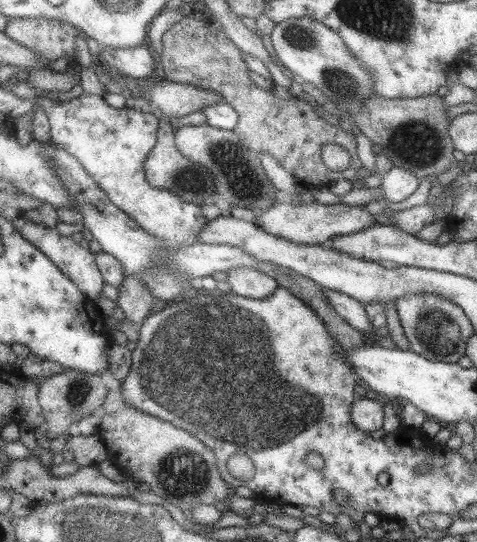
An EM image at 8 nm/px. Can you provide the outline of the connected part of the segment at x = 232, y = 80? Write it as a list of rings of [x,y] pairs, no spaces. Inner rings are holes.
[[[183,16],[178,22],[172,24],[161,36],[162,53],[157,59],[160,76],[176,83],[185,83],[193,86],[212,90],[224,99],[228,107],[238,114],[233,133],[238,137],[240,144],[250,151],[260,152],[262,155],[268,153],[282,168],[299,183],[309,190],[322,191],[330,181],[355,179],[356,171],[361,168],[359,158],[355,153],[355,137],[346,133],[341,127],[332,127],[320,118],[306,101],[300,98],[274,96],[268,90],[256,86],[248,76],[248,69],[243,60],[241,51],[223,33],[223,31],[211,30],[195,16]],[[326,144],[340,145],[349,154],[349,165],[343,171],[329,171],[322,162],[321,148]]]

